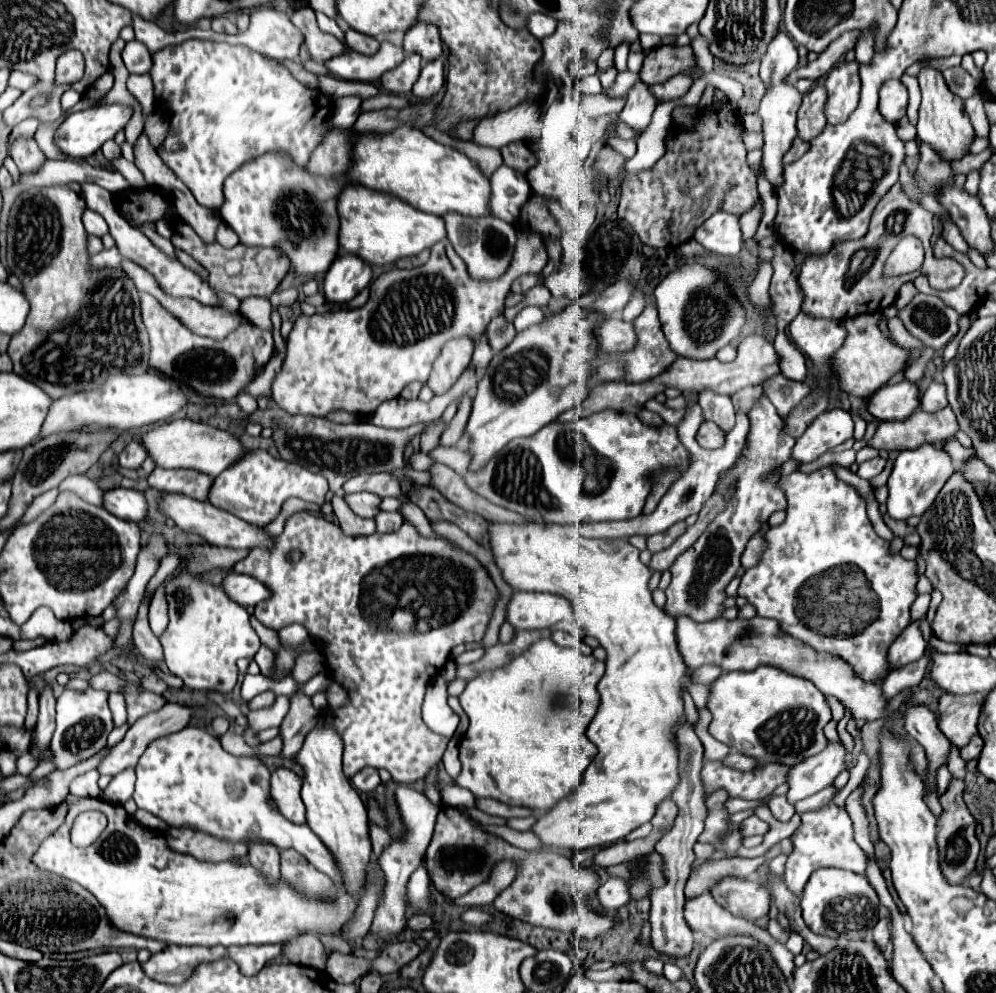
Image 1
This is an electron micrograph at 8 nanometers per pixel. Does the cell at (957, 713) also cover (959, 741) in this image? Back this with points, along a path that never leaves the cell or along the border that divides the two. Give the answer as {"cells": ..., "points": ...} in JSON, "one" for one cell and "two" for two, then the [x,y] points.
{"cells":"one","points":[[959,727]]}

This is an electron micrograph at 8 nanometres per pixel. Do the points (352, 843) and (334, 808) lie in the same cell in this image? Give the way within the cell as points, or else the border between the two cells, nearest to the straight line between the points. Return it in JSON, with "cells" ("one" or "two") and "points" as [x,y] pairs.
{"cells":"one","points":[[342,824]]}

